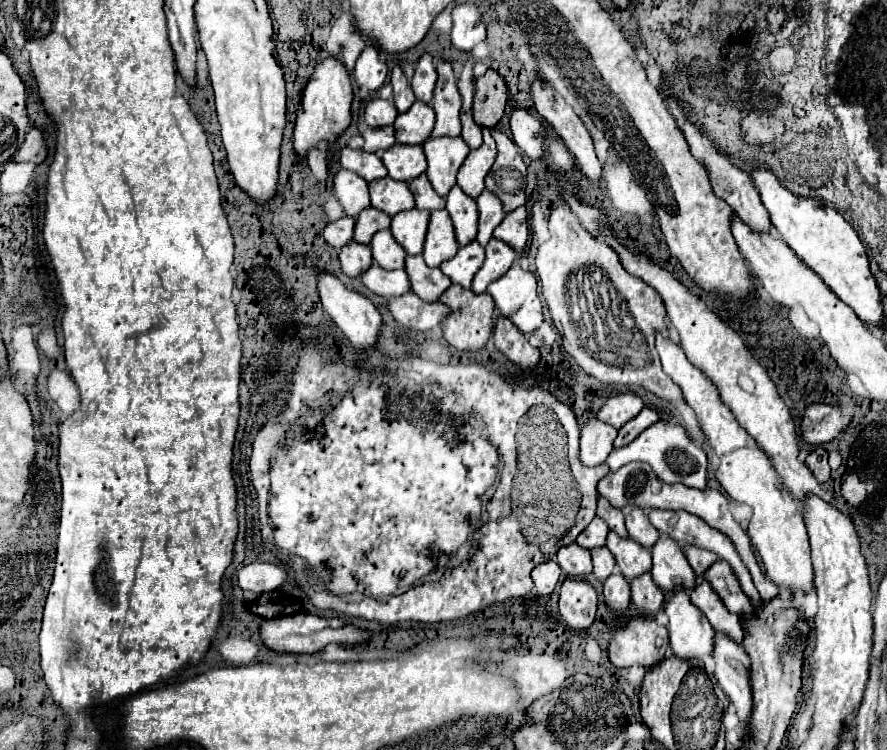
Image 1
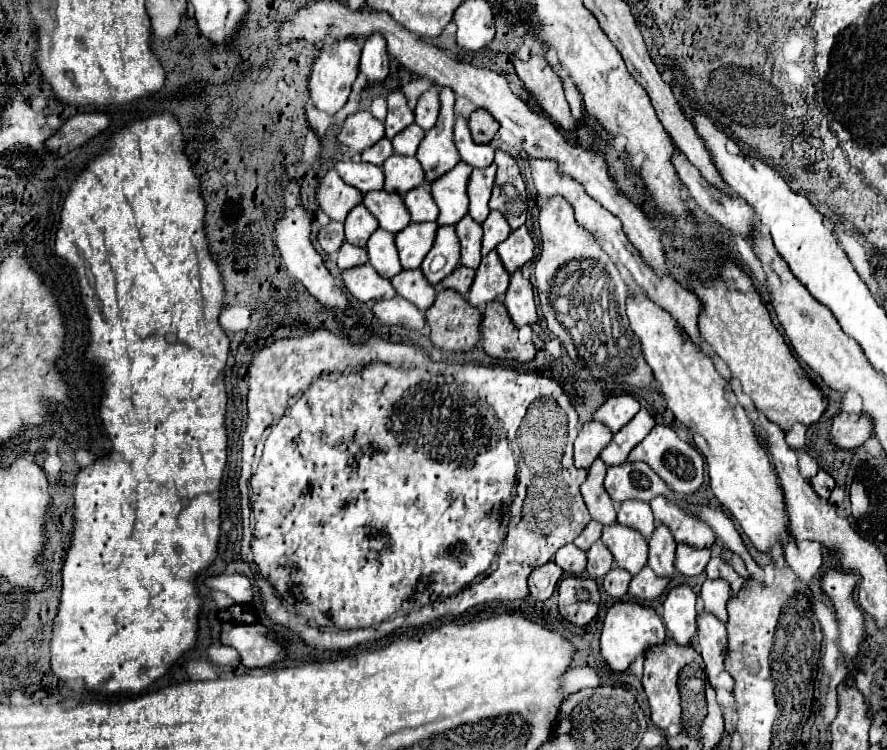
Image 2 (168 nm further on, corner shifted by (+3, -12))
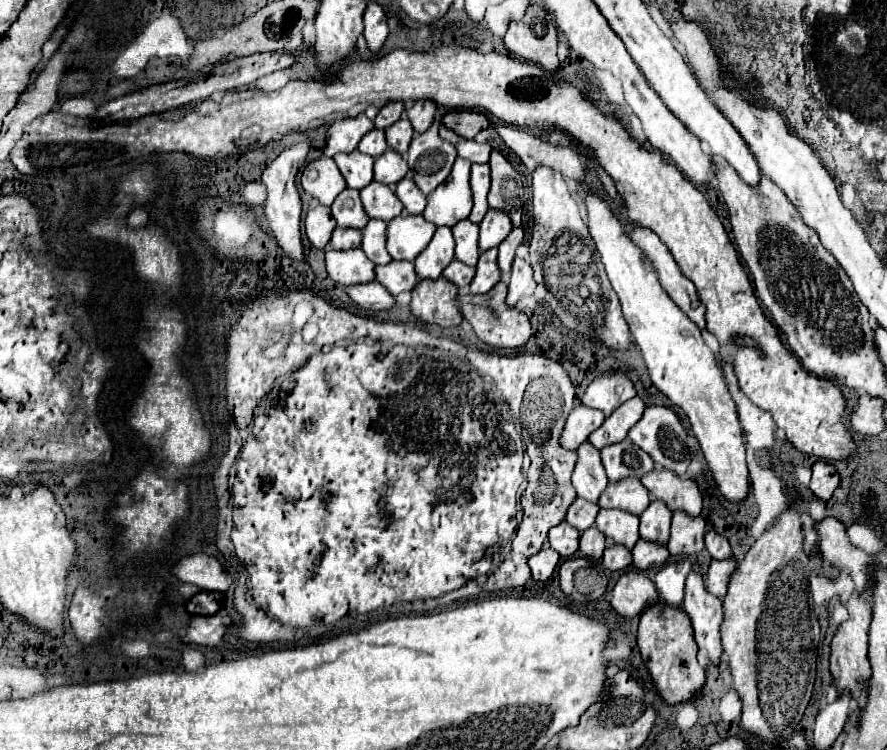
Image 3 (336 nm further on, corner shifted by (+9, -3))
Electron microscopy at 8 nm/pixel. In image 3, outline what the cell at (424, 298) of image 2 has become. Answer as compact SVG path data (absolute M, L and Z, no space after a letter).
M391 261L389 265L377 265L375 279L393 297L397 297L403 291L411 291L417 285L417 273L411 261Z

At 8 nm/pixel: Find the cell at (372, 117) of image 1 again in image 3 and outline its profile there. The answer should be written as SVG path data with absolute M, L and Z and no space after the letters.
M365 113L349 119L335 121L327 131L327 143L323 149L325 157L333 157L337 153L351 153L357 149L365 131L373 129L373 121L365 117Z

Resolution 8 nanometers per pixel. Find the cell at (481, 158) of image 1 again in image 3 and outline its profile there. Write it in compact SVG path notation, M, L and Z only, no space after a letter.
M471 165L471 191L473 191L473 211L469 219L473 223L481 223L485 217L489 205L487 205L487 193L489 193L491 177L489 177L489 165Z

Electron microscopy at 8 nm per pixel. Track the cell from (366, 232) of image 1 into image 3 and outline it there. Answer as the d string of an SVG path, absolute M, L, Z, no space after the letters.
M345 189L331 205L331 213L339 227L355 227L363 229L367 223L367 215L363 211L359 191L357 189Z

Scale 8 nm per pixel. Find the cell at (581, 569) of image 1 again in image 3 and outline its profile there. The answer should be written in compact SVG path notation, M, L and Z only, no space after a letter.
M563 521L549 529L549 543L561 557L573 557L579 551L579 531Z

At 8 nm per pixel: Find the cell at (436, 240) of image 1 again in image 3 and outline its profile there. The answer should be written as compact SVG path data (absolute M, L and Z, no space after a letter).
M439 227L435 231L431 243L425 247L425 251L421 251L417 255L417 259L413 261L417 275L421 279L437 279L437 277L441 277L441 271L455 257L453 249L455 249L455 241L453 241L451 229L449 227Z

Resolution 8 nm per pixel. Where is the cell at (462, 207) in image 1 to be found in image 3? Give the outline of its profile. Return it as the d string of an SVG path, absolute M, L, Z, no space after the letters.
M465 219L453 227L453 237L457 243L455 257L459 261L463 261L465 265L475 265L479 261L477 235L479 235L479 225L471 223L469 219Z

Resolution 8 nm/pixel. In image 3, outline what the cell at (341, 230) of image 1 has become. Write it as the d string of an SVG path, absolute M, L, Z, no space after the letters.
M317 205L307 211L305 215L305 233L307 239L317 247L323 249L331 241L331 233L337 223L333 223L331 209L325 205Z

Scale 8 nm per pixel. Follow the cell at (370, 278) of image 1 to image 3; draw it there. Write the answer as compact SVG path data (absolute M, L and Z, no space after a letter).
M359 247L349 251L325 249L325 265L329 277L339 285L357 285L375 279L375 265Z

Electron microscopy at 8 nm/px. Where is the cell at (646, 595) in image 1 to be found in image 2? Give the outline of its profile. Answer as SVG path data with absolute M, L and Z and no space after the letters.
M645 566L631 580L631 584L629 584L629 596L633 600L639 600L639 602L653 602L653 600L657 600L663 594L667 584L669 584L669 580L665 580L665 578L659 580L659 576L655 576L649 566Z

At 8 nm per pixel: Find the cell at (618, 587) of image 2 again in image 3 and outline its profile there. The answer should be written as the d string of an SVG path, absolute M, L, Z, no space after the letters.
M611 545L603 553L603 565L609 571L623 571L625 567L631 565L631 561L633 561L631 551L627 547L621 547L621 545Z

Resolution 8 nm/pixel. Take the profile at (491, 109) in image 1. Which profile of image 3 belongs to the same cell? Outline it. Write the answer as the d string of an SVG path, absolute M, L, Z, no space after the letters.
M455 109L441 117L441 123L465 139L473 139L479 131L489 127L489 119L475 109Z

